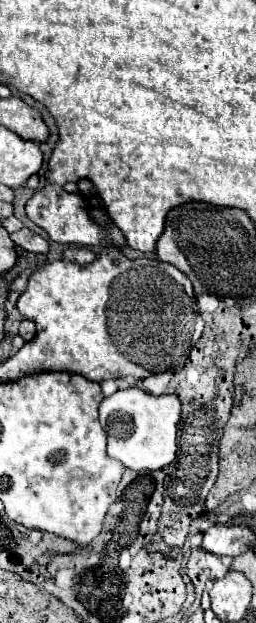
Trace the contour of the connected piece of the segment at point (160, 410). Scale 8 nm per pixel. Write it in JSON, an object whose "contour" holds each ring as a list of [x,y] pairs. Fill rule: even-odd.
{"contour":[[[137,387],[119,389],[111,397],[105,397],[99,407],[101,425],[107,433],[107,453],[109,457],[121,461],[127,469],[133,469],[137,473],[157,471],[167,465],[171,465],[177,459],[177,435],[179,435],[179,423],[181,423],[181,401],[177,395],[151,395]]]}

